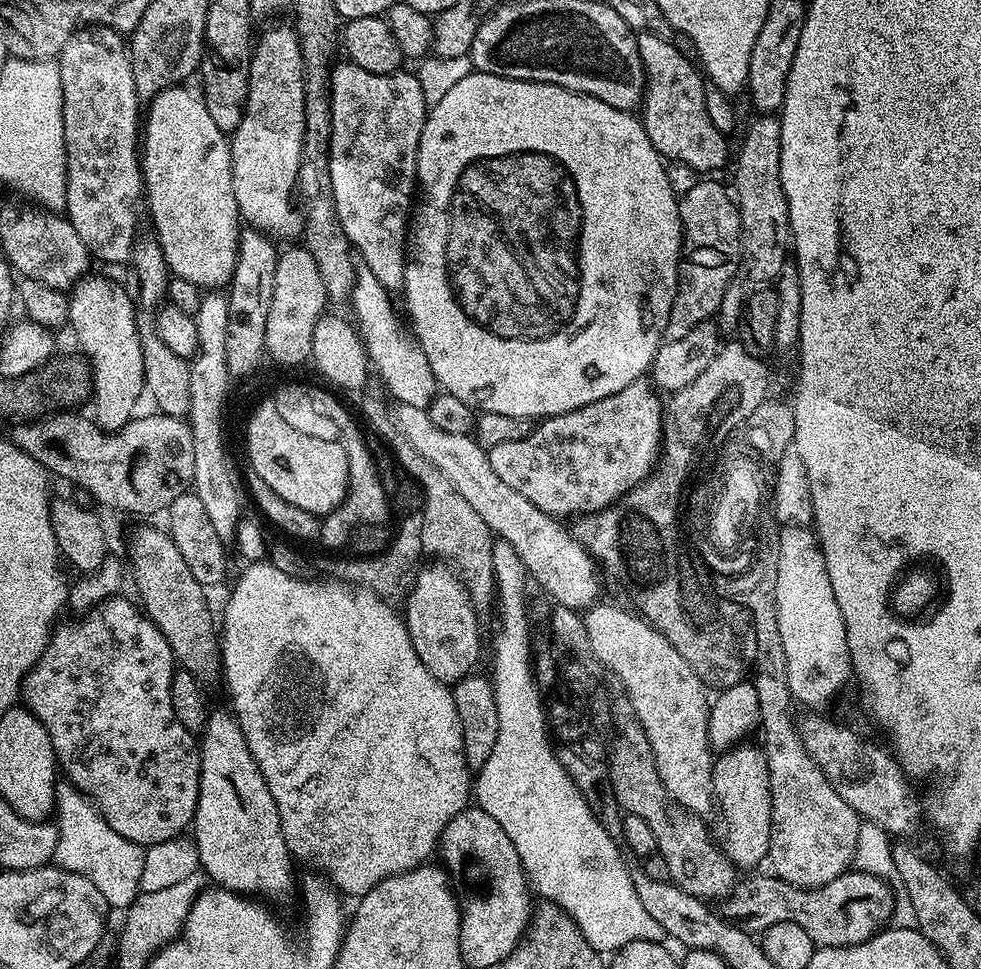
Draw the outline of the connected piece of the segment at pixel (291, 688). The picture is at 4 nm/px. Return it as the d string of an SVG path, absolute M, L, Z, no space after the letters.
M270 562L249 563L248 569L241 574L236 580L236 585L232 588L232 593L228 596L228 605L224 608L224 624L222 620L222 635L219 637L220 658L222 661L222 680L228 683L228 696L232 699L230 705L231 711L240 722L240 729L246 738L246 742L250 746L250 754L254 758L254 762L258 762L261 774L264 775L266 786L270 790L270 794L274 798L274 802L278 806L278 814L282 822L282 835L288 847L289 852L297 861L305 860L308 864L313 864L317 873L323 874L328 883L336 889L337 892L345 897L353 896L359 898L365 896L370 890L374 890L374 886L378 886L378 882L382 882L391 876L397 876L403 872L408 872L412 868L419 868L425 863L424 860L428 855L437 851L440 843L440 836L446 830L446 826L459 812L469 807L470 793L474 788L474 780L470 775L470 769L464 751L462 750L462 722L458 718L458 710L454 706L454 698L452 697L452 688L447 684L438 682L438 678L434 678L434 674L430 674L430 670L426 670L426 666L422 666L422 658L418 658L418 654L414 650L414 642L410 642L410 634L408 633L408 625L404 623L401 613L396 612L387 604L387 599L381 598L377 593L366 587L357 587L354 584L347 584L340 580L329 578L313 578L303 580L302 578L294 578L290 574L282 574L282 570L278 570Z

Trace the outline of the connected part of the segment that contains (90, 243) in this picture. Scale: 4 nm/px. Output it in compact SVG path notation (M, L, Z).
M81 27L68 38L62 47L58 57L58 67L62 82L62 126L64 127L64 153L66 153L66 178L68 179L63 211L66 213L66 219L70 222L70 226L74 226L78 238L82 238L82 242L95 259L97 256L98 259L105 260L108 264L120 264L123 260L125 263L131 257L132 250L138 241L136 223L140 220L140 212L142 216L142 156L138 151L138 133L142 128L142 101L135 92L129 45L126 43L125 37L112 28Z

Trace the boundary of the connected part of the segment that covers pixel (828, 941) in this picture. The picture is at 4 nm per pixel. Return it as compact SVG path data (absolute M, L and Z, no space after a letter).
M857 870L844 871L836 880L826 882L820 888L798 888L771 874L752 876L749 880L741 879L736 887L723 897L722 915L725 920L735 922L743 932L759 934L774 926L774 922L798 922L798 926L802 926L802 930L810 934L817 948L854 946L869 940L893 919L894 889L892 890L891 886L887 879Z

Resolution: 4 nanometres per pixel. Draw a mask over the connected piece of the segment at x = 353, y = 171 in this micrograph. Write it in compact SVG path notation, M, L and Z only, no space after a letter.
M351 62L343 63L337 63L331 69L329 78L332 133L328 143L327 187L332 194L338 222L342 222L342 230L351 242L359 263L367 272L374 274L378 282L382 282L389 294L396 294L404 286L406 237L410 213L414 208L414 197L418 192L418 142L422 138L430 105L423 96L419 75L412 73L411 76L404 72L405 70L370 74L370 70L362 70L362 66Z

